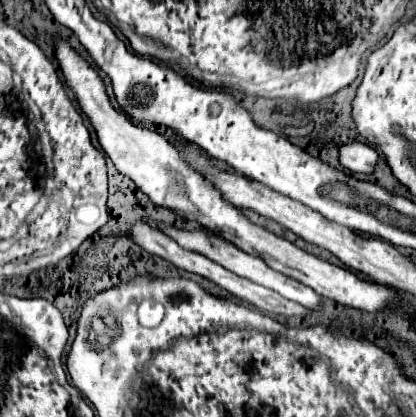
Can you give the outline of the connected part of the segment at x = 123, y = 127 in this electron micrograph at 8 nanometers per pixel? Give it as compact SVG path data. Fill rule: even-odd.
M56 40L56 58L58 58L58 64L64 72L68 86L74 90L74 94L80 102L80 108L88 114L88 118L98 134L100 146L104 148L104 152L108 154L108 158L116 166L116 170L120 174L128 176L136 184L136 188L142 190L154 204L170 208L170 210L178 212L182 218L198 222L200 226L208 228L210 232L216 232L218 236L232 242L240 250L244 250L256 258L262 258L272 270L286 274L288 278L296 278L298 282L312 288L316 294L320 294L324 298L332 298L340 304L346 304L346 306L352 306L358 310L366 310L366 312L372 312L372 310L378 312L380 308L388 306L390 302L392 304L398 302L398 298L386 286L364 282L356 274L352 274L350 270L344 270L344 268L338 268L330 262L324 262L324 260L300 250L292 242L268 232L266 228L252 224L242 214L242 210L238 210L228 200L224 200L222 194L204 176L200 176L196 170L192 170L186 164L186 160L180 156L180 152L162 134L158 134L146 126L136 126L130 118L126 118L120 110L116 110L106 94L104 82L98 76L98 72L92 66L88 66L88 62L82 60L70 48L70 44Z

